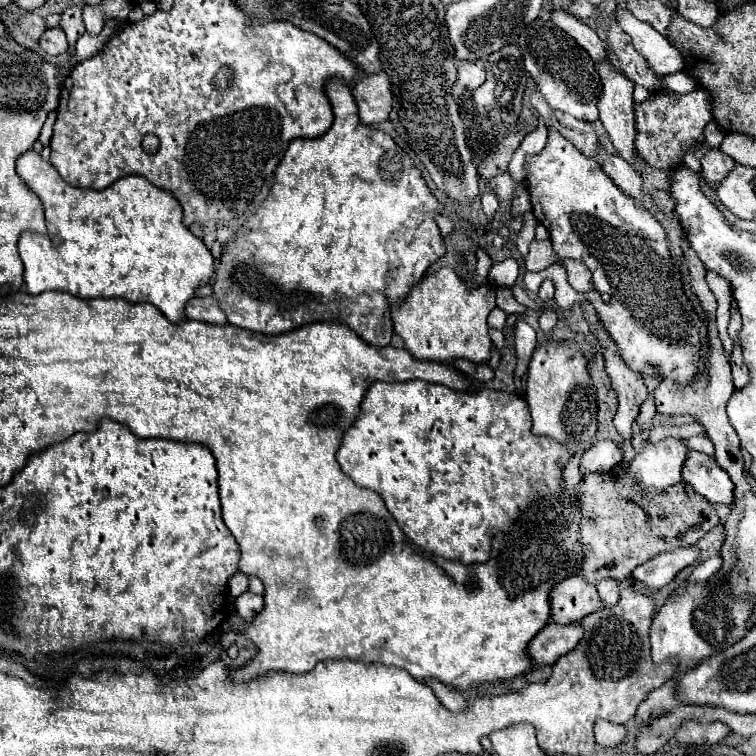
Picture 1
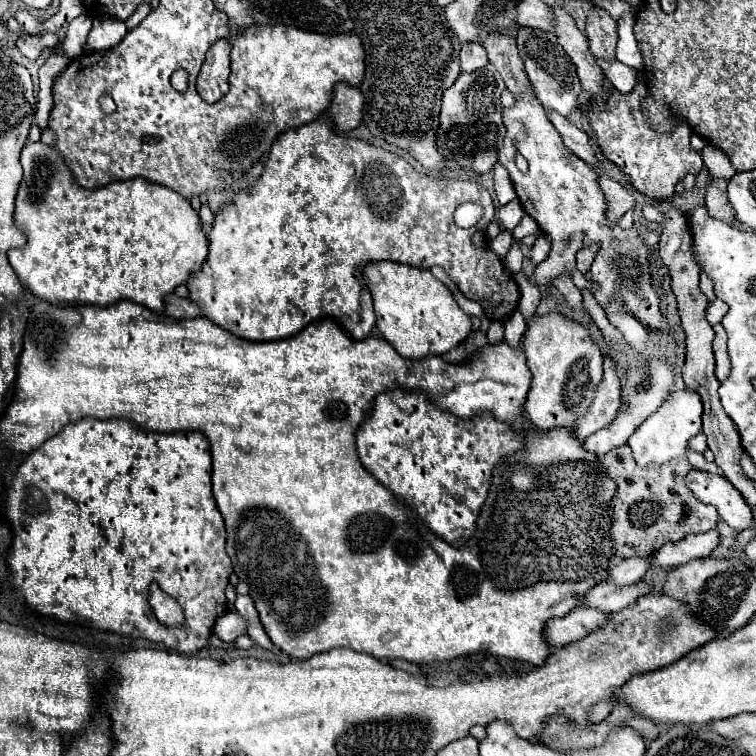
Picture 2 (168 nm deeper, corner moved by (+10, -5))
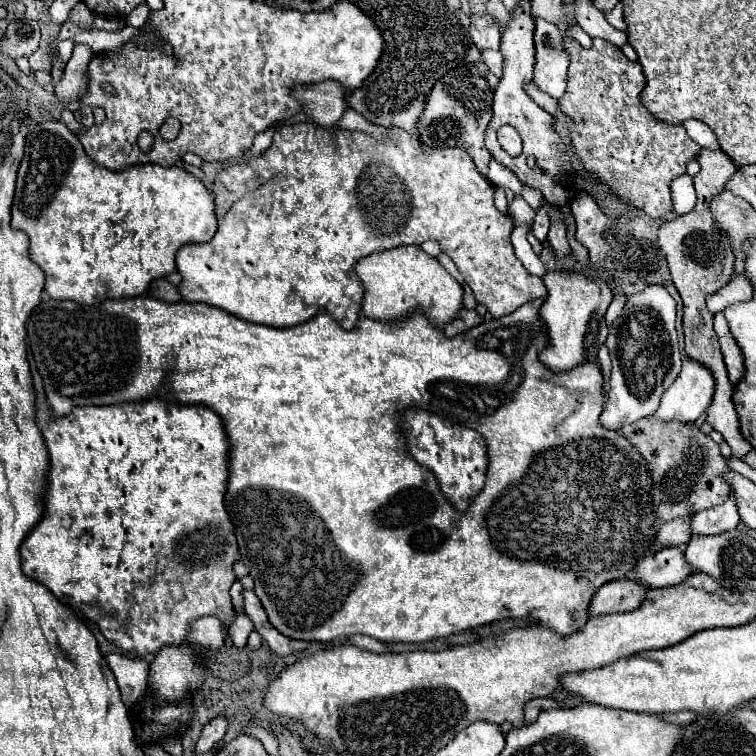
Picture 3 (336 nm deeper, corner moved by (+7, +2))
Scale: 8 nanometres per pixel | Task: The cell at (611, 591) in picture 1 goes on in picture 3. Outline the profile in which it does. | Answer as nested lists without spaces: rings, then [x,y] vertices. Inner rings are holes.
[[[675,518],[673,522],[665,522],[661,530],[657,532],[657,540],[653,542],[653,550],[665,548],[665,546],[681,546],[691,540],[689,534],[689,518]]]

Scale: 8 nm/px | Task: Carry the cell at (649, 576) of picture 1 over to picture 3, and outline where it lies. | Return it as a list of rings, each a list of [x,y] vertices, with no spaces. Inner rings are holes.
[[[729,496],[721,506],[713,506],[713,510],[701,510],[701,514],[693,514],[691,522],[691,532],[693,536],[697,534],[721,534],[725,530],[737,528],[741,522],[737,514],[737,504]]]

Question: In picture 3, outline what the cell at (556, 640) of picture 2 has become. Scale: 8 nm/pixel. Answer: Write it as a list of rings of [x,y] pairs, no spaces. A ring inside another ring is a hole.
[[[613,580],[593,596],[589,604],[589,614],[599,616],[599,614],[611,614],[611,612],[627,612],[635,610],[641,606],[647,594],[647,586],[641,586],[641,582],[633,580]]]

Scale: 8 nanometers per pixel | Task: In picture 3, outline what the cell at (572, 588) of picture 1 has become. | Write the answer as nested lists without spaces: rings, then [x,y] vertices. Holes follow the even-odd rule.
[[[667,546],[665,550],[655,550],[641,558],[637,566],[627,574],[627,578],[635,578],[649,588],[665,588],[681,584],[693,572],[693,566],[685,562],[683,550],[677,546]]]

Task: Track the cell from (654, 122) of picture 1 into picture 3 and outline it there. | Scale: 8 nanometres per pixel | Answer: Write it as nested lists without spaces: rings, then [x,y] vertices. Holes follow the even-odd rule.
[[[563,38],[565,52],[569,54],[569,76],[567,76],[567,90],[557,100],[559,110],[569,118],[567,130],[571,138],[571,146],[575,148],[575,158],[589,174],[591,180],[601,182],[613,192],[621,202],[627,202],[649,218],[659,220],[673,212],[671,200],[671,182],[685,174],[685,164],[697,158],[701,146],[693,142],[687,134],[683,124],[671,125],[655,119],[649,110],[641,106],[639,94],[645,87],[645,76],[641,64],[625,58],[621,48],[613,46],[607,40],[593,38],[591,48],[583,48],[577,40]]]

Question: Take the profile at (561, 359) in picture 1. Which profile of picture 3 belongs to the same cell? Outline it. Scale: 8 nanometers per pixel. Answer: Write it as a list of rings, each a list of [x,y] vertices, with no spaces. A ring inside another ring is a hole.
[[[557,270],[545,274],[549,296],[541,306],[541,318],[547,324],[551,344],[541,352],[541,362],[553,372],[565,372],[583,362],[597,362],[597,348],[607,338],[605,312],[613,298],[607,282],[573,270]]]

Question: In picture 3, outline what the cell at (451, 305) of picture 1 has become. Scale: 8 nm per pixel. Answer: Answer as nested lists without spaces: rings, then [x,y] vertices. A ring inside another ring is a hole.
[[[399,246],[361,258],[355,264],[355,274],[363,284],[361,312],[373,320],[405,318],[405,314],[423,308],[433,324],[445,326],[463,306],[463,288],[443,270],[443,266],[419,246]]]

